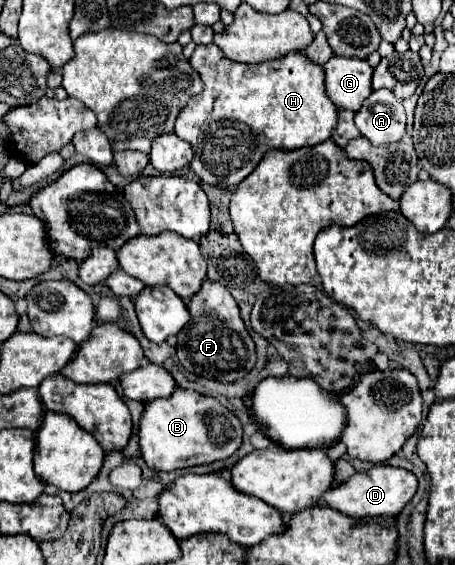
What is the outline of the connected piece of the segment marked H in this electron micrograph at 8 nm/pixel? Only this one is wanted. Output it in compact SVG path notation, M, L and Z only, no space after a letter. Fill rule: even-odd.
M216 44L196 46L190 64L200 72L204 80L204 92L192 96L178 114L176 136L190 142L194 148L194 160L190 168L198 178L210 186L236 188L262 160L268 150L284 148L294 150L302 146L320 144L330 138L332 130L338 124L338 108L326 94L324 70L320 64L314 64L304 52L296 50L282 60L262 62L262 64L238 64L228 60Z

